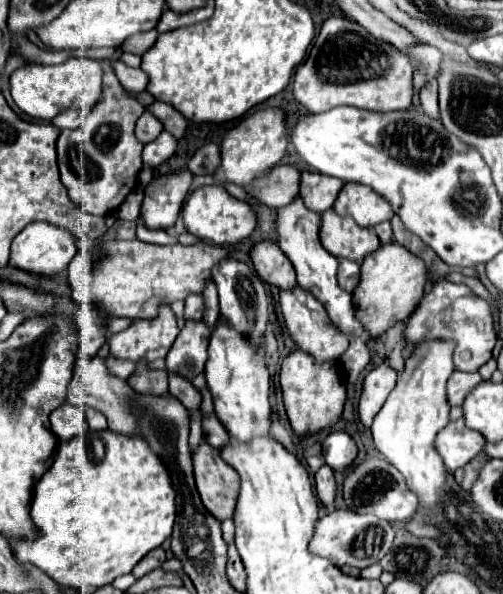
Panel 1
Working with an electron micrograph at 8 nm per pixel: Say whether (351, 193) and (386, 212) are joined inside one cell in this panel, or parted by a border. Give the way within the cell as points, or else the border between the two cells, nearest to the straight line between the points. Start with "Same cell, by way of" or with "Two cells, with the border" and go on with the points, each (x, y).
Same cell, by way of (357, 209)

